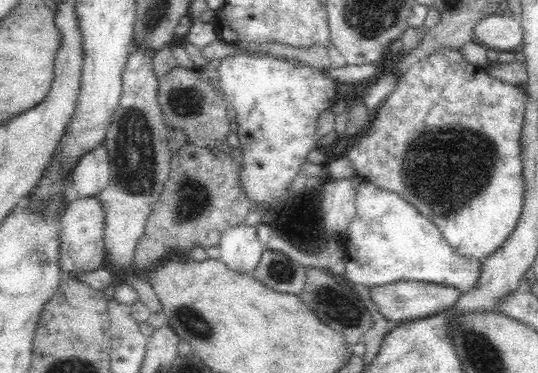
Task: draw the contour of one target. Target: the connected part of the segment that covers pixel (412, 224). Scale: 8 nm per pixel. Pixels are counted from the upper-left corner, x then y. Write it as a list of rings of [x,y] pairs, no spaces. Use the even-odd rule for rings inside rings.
[[[361,182],[355,194],[356,216],[352,219],[349,229],[345,229],[342,237],[346,259],[344,275],[351,284],[361,284],[365,287],[383,286],[391,282],[420,281],[435,285],[451,286],[459,293],[471,293],[479,283],[481,274],[481,259],[465,257],[443,238],[441,231],[435,227],[419,210],[407,203],[399,195],[383,190],[369,182]]]

